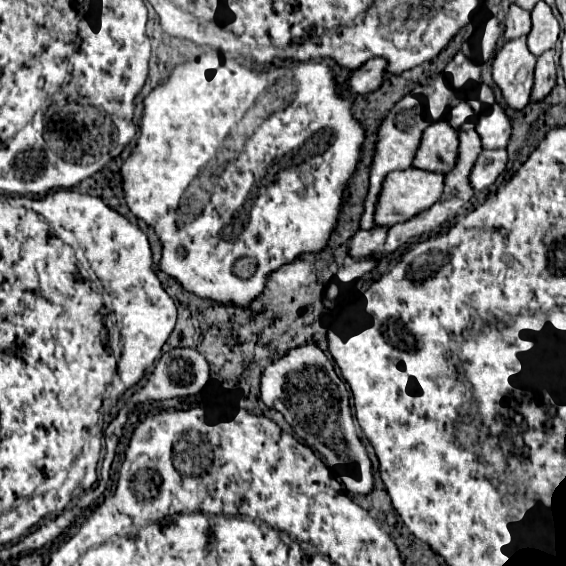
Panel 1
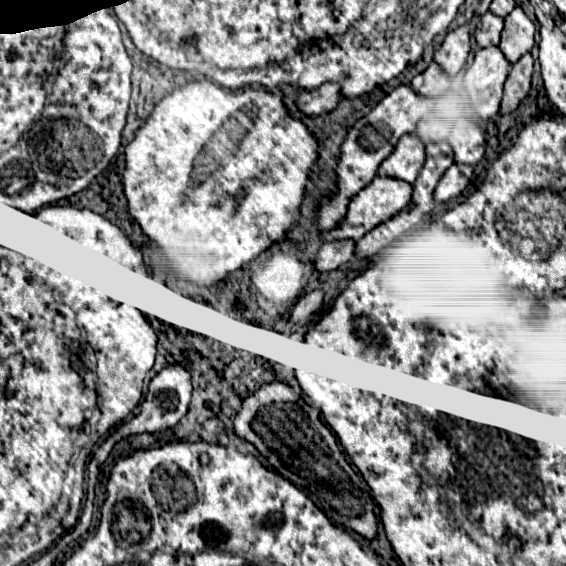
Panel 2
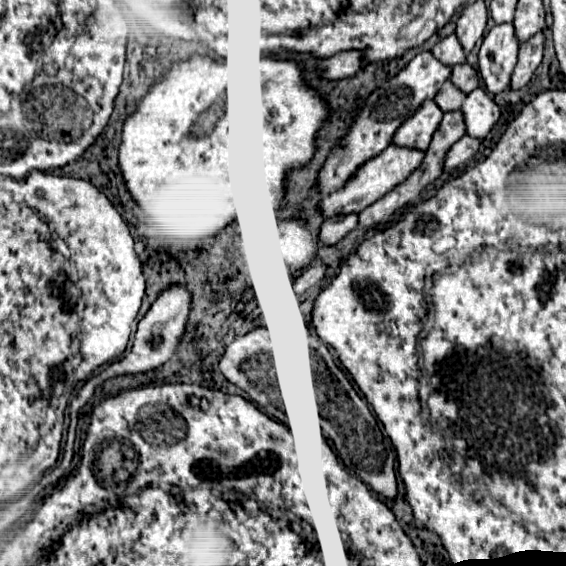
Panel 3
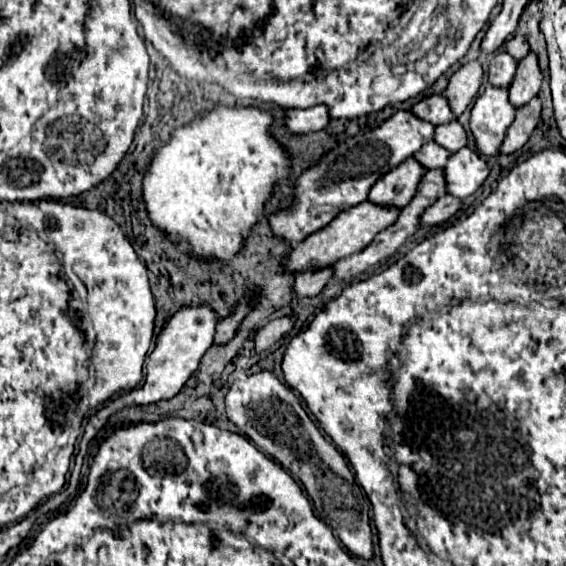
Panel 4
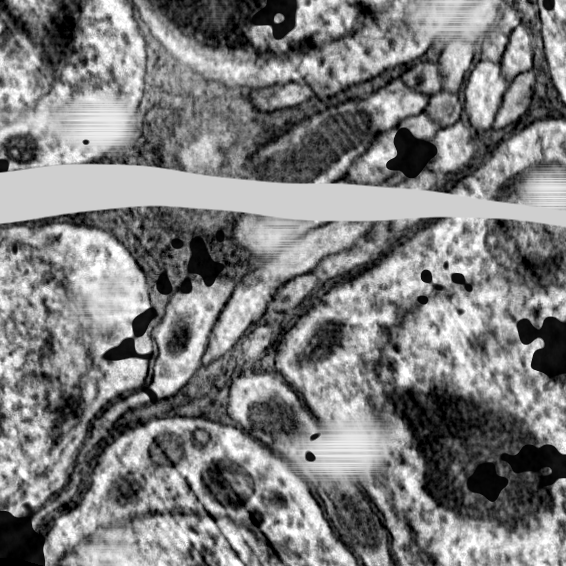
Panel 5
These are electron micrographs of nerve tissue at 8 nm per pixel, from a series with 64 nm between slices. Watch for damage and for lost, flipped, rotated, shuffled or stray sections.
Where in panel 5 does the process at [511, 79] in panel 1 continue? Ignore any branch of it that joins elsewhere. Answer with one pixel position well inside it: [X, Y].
[486, 88]

